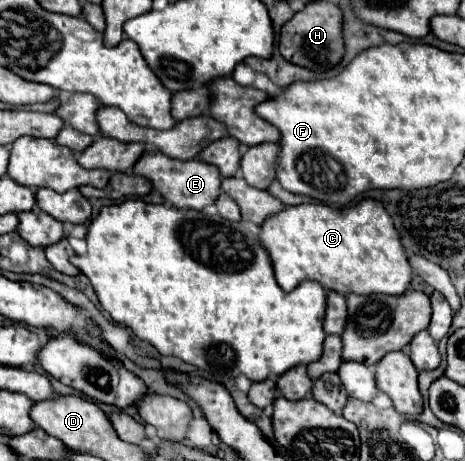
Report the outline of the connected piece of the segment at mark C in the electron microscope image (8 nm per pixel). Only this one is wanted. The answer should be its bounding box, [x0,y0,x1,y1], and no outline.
[260,200,412,296]

